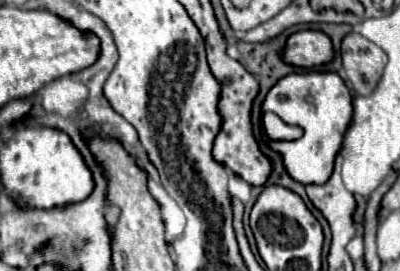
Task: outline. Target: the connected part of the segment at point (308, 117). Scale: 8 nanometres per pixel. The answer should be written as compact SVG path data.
M292 73L282 77L266 95L264 111L276 113L288 125L298 125L304 133L296 141L278 141L274 151L284 157L284 165L292 179L308 183L326 183L334 169L334 159L342 147L344 133L352 121L352 95L338 73Z

